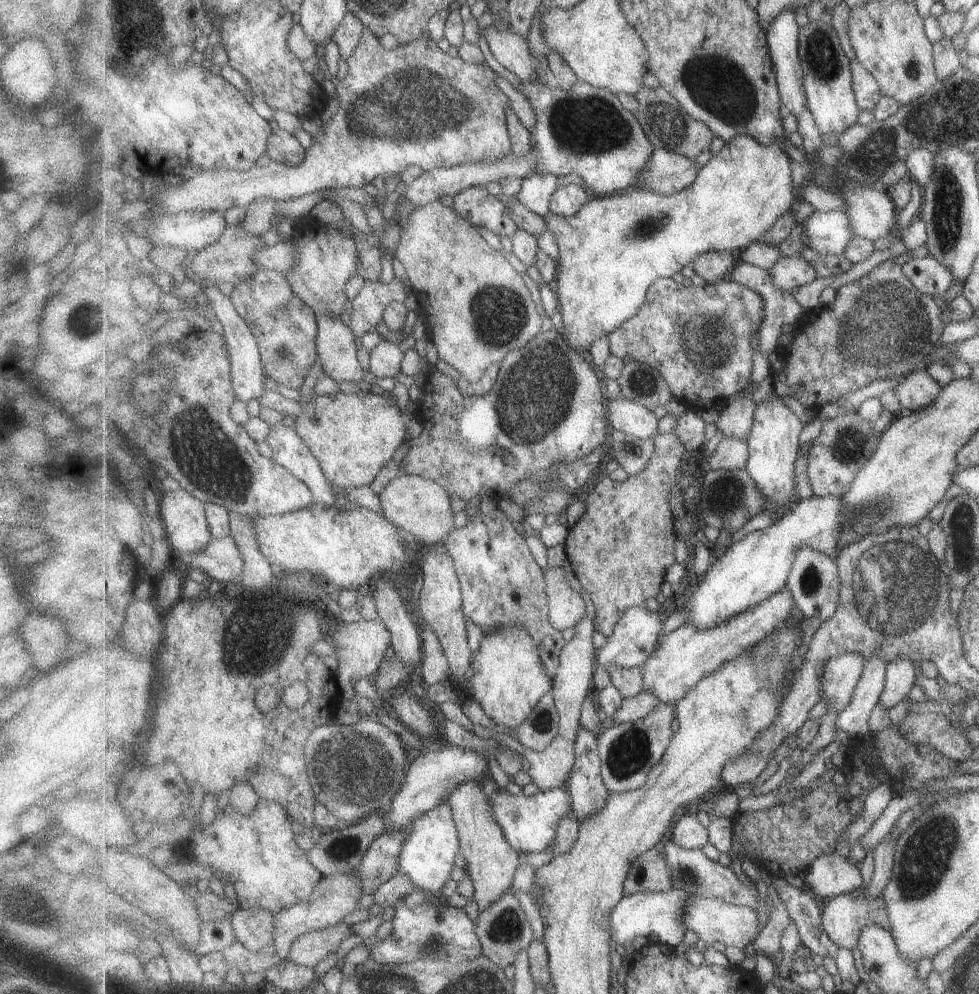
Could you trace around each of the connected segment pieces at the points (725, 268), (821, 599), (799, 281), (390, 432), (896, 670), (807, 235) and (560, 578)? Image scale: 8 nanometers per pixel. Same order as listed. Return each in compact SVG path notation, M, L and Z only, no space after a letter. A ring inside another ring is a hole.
M707 251L692 260L694 272L707 280L707 283L729 278L735 267L735 256L729 251Z
M803 547L796 556L787 588L796 600L797 608L807 617L819 617L824 623L834 616L840 601L841 579L836 560L822 552Z
M799 254L782 256L769 272L773 284L789 292L812 283L819 277L816 268Z
M348 393L316 397L295 418L297 434L317 457L323 472L335 488L370 485L381 469L409 438L406 418L395 403L383 395Z
M895 659L888 664L884 691L880 696L883 708L891 710L901 700L907 698L913 686L916 685L915 664L911 659Z
M842 210L814 211L804 222L803 242L826 255L843 254L853 237L849 215Z
M561 567L544 570L548 582L550 620L559 632L575 628L586 617L585 600L571 588Z

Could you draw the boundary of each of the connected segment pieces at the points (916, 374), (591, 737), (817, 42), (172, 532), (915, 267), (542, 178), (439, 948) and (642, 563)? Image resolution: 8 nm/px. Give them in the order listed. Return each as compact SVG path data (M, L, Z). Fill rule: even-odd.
M921 369L909 373L897 386L896 393L904 412L920 411L936 402L942 388Z
M582 726L582 730L576 740L576 753L578 758L573 767L572 776L565 786L572 794L573 806L575 808L574 815L580 820L580 824L588 817L596 815L602 808L605 808L610 797L608 786L605 784L604 776L602 775L602 764L598 748L599 736Z
M810 21L800 30L799 56L805 71L804 87L809 110L823 134L837 134L848 131L861 114L852 66L841 42L839 34L831 24Z
M181 488L166 491L160 505L160 521L176 555L202 551L212 538L206 503Z
M931 256L911 258L902 267L922 293L935 297L938 301L955 283L952 272Z
M535 171L524 179L517 198L533 212L546 218L550 211L550 200L560 187L559 177L553 173Z
M400 903L396 907L392 924L393 930L385 940L374 939L369 943L369 958L391 964L435 958L456 966L483 956L483 944L476 931L476 921L471 920L463 909L432 904L422 904L409 909Z
M675 430L661 433L656 437L656 447L649 464L625 481L611 480L609 475L594 484L592 492L585 501L586 511L572 529L565 544L565 554L573 568L583 590L590 594L596 609L596 630L610 637L616 630L616 624L628 608L647 604L649 598L655 598L662 592L665 572L675 564L675 518L669 506L669 496L679 481L677 468L686 448L679 440Z

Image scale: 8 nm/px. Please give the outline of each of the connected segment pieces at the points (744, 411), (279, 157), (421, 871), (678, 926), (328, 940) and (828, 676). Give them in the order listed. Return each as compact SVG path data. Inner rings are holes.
M749 392L745 398L735 400L733 404L729 403L719 412L719 418L716 420L716 426L724 437L735 437L738 439L747 439L754 425L754 414L758 404L751 400Z
M279 129L269 139L267 154L273 163L296 167L304 161L306 150L294 134Z
M448 802L441 803L414 820L412 834L405 841L404 850L400 854L398 872L409 875L416 888L425 894L439 895L445 882L452 878L455 858L460 853L460 836L451 805Z
M677 887L656 893L635 893L624 896L609 917L613 942L624 945L625 942L631 943L637 936L648 937L656 934L661 942L672 947L679 946L688 931L688 926L684 926L684 907L688 904L689 897L691 896L688 896L688 892Z
M344 922L308 932L293 943L287 959L301 966L315 968L329 954L337 952L341 942L353 933L351 925Z
M845 653L825 663L822 700L827 702L827 712L840 713L852 703L865 663L857 653Z

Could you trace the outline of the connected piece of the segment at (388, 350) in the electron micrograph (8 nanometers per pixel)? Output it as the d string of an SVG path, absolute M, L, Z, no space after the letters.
M382 340L370 351L369 377L385 378L402 372L404 353L395 342Z

